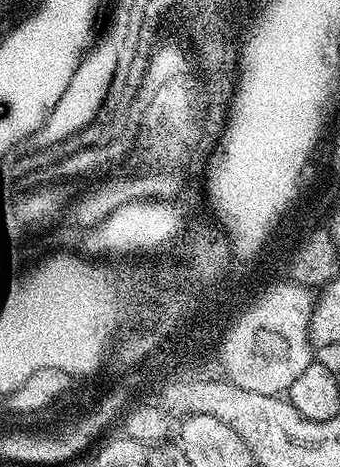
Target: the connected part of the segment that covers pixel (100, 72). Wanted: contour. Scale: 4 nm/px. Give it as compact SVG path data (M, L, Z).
M97 45L92 46L88 53L82 56L65 93L50 112L44 124L24 141L26 145L42 152L50 150L80 130L86 129L91 122L98 118L104 102L110 94L116 67L116 57L112 47L105 45L102 48L97 48Z

